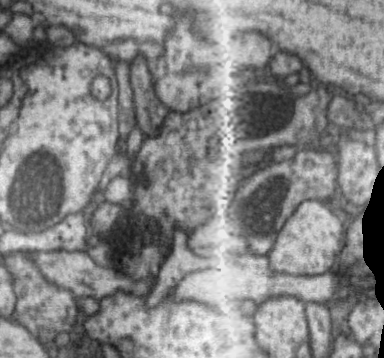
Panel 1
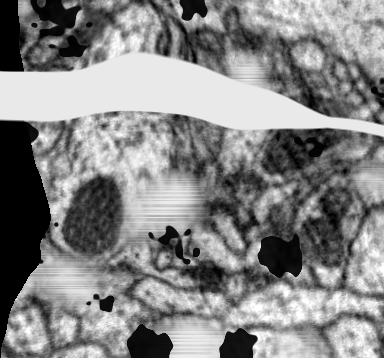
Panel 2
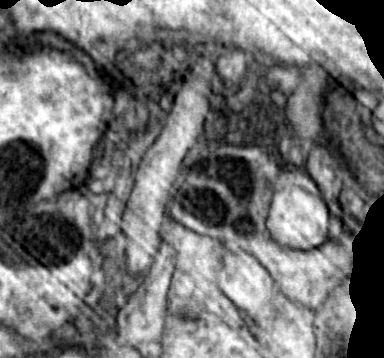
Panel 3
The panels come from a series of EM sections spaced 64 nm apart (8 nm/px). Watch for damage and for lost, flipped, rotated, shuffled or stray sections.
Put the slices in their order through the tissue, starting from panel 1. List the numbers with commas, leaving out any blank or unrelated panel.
1, 2, 3

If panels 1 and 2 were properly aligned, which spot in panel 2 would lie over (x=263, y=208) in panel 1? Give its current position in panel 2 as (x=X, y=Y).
(x=330, y=231)

